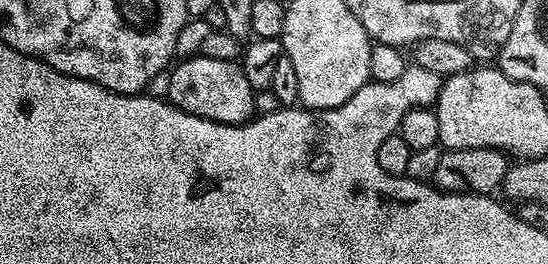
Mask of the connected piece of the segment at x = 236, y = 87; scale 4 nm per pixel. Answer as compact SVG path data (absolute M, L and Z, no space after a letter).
M195 54L178 63L169 69L170 81L165 97L174 107L221 124L244 124L255 115L256 90L248 82L248 78L244 78L241 63L208 58L201 54Z

